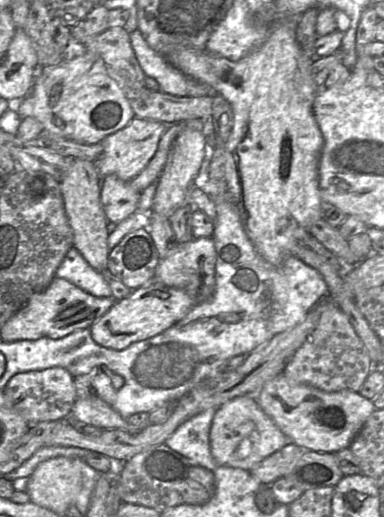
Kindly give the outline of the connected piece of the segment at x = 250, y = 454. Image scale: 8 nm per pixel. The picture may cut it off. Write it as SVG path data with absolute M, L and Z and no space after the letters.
M253 395L236 397L217 408L212 420L209 439L211 454L219 465L247 471L279 451L289 441L261 409Z

